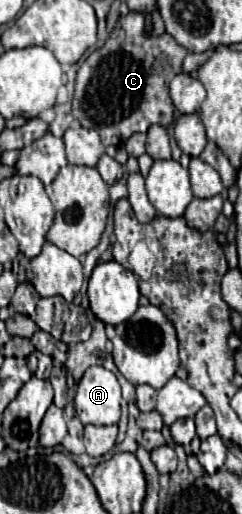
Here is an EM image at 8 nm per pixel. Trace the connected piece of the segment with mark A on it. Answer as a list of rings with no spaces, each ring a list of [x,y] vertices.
[[[90,366],[76,390],[76,414],[82,424],[110,426],[120,420],[120,384],[104,366]]]

